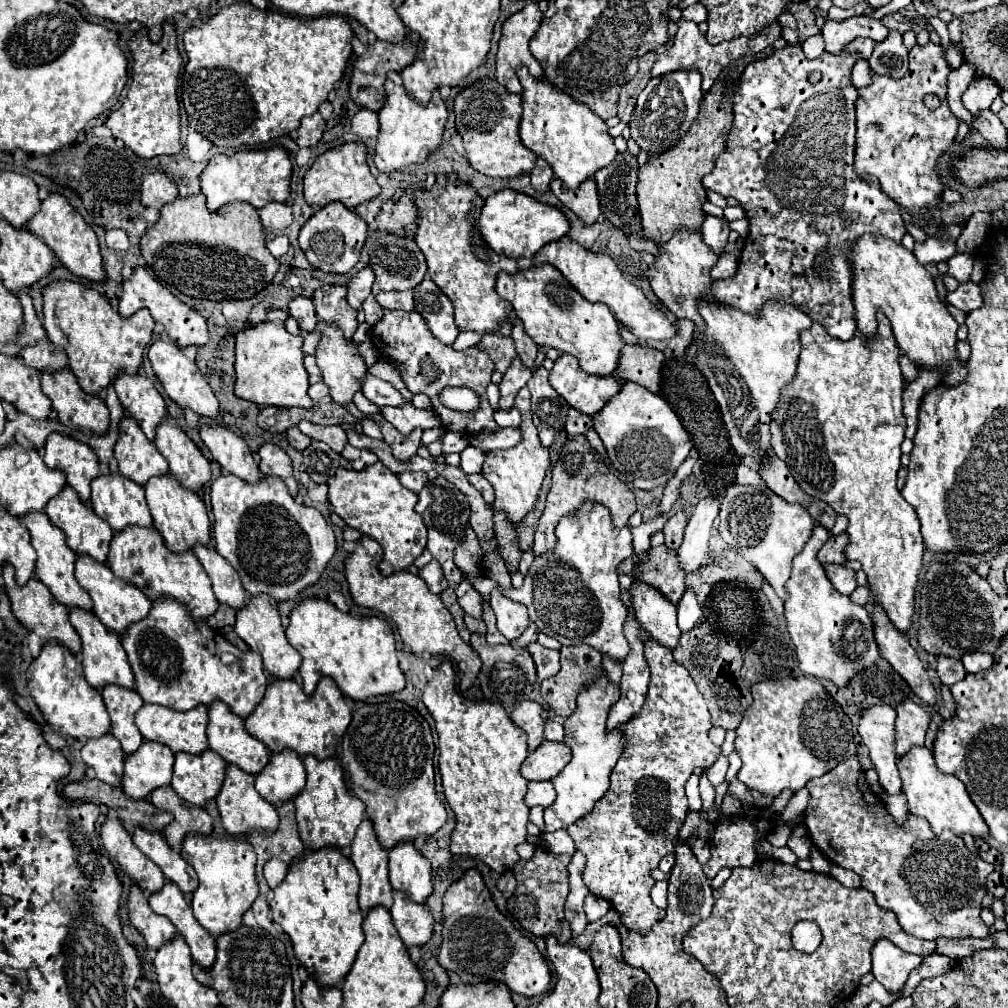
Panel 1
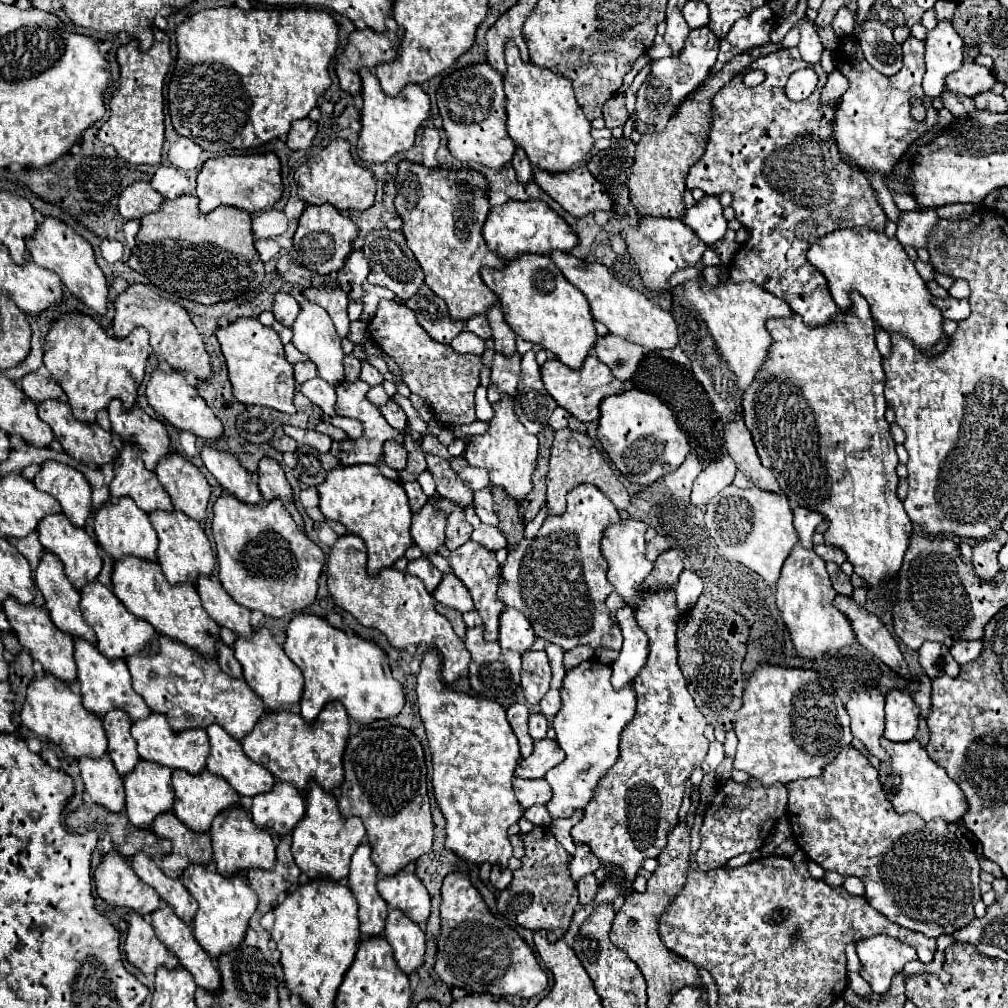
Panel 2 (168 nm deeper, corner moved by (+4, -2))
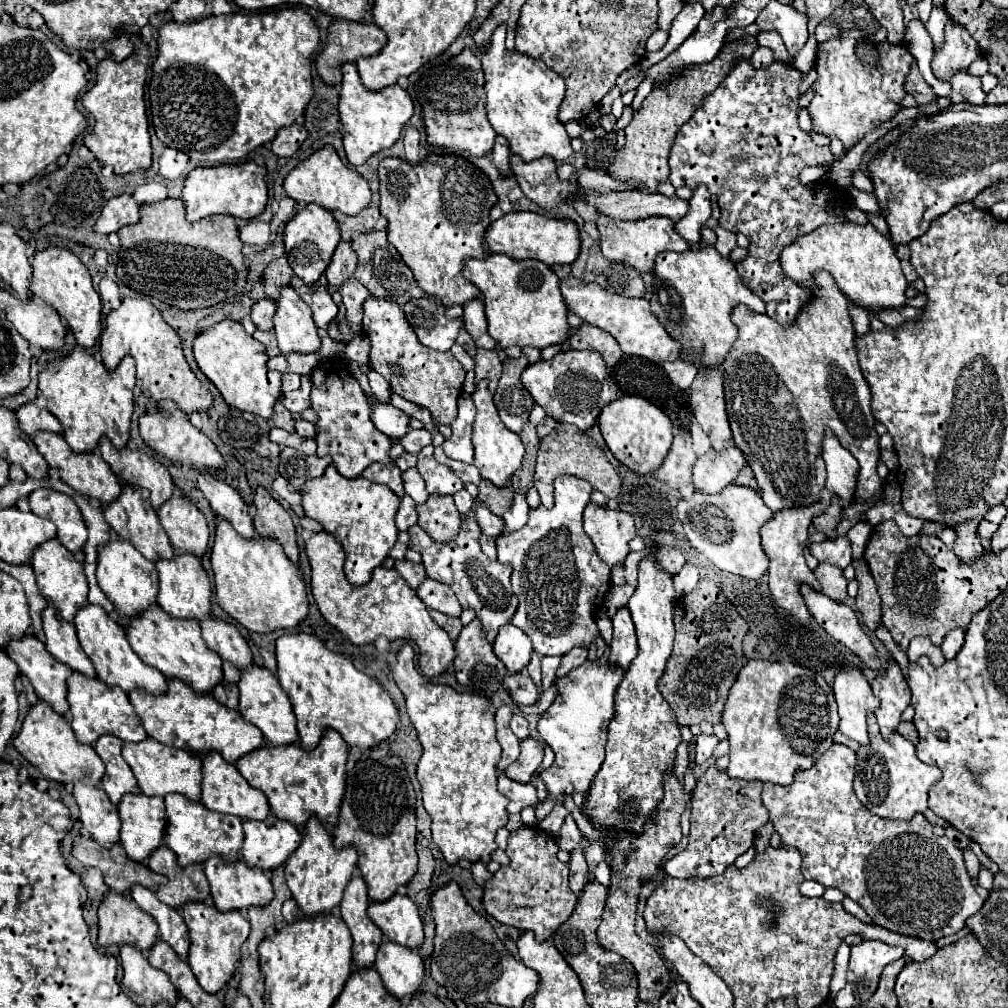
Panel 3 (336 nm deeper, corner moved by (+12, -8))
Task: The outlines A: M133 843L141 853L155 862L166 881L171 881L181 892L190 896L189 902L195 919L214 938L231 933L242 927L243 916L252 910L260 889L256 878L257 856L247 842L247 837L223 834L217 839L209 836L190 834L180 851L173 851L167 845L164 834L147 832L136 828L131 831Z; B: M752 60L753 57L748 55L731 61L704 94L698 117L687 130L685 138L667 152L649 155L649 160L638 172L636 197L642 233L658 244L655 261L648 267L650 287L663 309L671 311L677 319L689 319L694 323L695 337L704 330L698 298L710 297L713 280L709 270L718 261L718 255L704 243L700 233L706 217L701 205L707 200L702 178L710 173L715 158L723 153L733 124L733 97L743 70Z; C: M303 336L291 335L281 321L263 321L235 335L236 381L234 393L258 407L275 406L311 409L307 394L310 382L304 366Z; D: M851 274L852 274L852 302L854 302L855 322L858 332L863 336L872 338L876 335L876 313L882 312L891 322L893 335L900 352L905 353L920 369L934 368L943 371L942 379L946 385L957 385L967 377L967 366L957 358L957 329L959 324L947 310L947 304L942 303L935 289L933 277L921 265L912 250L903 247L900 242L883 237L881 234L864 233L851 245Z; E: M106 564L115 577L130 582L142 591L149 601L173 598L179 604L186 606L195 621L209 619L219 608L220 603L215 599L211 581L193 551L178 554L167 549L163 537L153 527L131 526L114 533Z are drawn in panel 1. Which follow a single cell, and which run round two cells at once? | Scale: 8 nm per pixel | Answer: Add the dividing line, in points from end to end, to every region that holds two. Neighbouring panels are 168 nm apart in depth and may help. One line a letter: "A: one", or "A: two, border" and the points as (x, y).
A: two, border (181, 852), (180, 856), (194, 870), (197, 877), (198, 884), (190, 896)
B: two, border (699, 231), (680, 227), (669, 238), (658, 244)
C: one
D: one
E: one

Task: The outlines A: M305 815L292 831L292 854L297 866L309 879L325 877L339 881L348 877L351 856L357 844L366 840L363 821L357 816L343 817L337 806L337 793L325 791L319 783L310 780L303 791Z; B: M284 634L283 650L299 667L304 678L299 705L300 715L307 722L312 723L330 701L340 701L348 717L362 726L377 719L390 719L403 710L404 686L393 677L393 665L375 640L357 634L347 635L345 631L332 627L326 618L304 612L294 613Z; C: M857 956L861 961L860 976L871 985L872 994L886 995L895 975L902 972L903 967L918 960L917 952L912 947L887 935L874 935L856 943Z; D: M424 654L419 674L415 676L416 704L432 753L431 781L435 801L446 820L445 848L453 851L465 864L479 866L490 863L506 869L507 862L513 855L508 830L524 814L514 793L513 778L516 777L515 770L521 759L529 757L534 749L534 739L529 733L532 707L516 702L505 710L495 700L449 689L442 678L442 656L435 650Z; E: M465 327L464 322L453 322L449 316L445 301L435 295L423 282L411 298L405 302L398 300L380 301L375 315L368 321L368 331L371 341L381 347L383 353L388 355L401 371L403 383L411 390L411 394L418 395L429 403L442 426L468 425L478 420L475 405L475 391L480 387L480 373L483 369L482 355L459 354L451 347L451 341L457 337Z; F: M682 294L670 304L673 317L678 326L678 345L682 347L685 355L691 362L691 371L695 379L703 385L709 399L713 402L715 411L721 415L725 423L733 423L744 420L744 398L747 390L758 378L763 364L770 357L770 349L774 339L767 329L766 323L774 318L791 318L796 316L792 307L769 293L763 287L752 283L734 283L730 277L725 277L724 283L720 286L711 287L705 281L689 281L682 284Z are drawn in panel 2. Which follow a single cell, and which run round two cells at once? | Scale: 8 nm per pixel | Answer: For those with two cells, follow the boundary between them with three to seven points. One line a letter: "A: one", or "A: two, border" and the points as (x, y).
A: one
B: one
C: one
D: two, border (506, 710), (506, 719), (515, 735), (522, 757)
E: two, border (404, 302), (414, 314), (418, 324), (432, 338), (449, 344)
F: one

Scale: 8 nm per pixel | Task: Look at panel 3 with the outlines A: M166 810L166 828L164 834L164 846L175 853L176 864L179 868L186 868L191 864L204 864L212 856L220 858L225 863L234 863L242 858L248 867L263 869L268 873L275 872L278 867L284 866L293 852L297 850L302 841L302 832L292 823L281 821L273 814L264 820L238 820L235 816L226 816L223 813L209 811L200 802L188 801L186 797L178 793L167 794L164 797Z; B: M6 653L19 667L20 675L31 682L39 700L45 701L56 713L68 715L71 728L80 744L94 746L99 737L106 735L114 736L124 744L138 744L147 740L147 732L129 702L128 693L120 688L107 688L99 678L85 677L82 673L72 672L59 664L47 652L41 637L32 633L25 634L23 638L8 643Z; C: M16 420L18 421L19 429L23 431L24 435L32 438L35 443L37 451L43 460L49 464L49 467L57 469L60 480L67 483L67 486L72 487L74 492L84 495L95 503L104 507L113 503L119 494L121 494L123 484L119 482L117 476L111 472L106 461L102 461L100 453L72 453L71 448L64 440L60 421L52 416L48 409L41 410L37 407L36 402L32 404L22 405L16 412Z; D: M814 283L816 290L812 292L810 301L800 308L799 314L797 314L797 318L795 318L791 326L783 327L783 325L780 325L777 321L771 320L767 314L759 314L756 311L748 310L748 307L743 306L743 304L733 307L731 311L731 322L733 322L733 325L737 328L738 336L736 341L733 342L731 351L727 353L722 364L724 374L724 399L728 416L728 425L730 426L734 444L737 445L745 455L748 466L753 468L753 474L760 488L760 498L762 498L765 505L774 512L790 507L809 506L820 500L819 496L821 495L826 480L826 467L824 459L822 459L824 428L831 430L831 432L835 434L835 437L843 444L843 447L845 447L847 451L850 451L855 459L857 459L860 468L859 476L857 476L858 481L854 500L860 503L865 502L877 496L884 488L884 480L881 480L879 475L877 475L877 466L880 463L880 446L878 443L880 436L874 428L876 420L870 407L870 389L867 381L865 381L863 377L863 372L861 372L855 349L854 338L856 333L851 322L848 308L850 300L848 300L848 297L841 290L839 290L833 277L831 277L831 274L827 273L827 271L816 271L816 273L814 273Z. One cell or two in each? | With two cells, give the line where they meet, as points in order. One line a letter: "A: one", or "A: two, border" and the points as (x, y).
A: two, border (243, 821), (241, 823), (243, 842), (239, 849), (240, 857)
B: two, border (72, 672), (66, 681), (68, 715)
C: two, border (61, 434), (39, 431), (32, 438)
D: one

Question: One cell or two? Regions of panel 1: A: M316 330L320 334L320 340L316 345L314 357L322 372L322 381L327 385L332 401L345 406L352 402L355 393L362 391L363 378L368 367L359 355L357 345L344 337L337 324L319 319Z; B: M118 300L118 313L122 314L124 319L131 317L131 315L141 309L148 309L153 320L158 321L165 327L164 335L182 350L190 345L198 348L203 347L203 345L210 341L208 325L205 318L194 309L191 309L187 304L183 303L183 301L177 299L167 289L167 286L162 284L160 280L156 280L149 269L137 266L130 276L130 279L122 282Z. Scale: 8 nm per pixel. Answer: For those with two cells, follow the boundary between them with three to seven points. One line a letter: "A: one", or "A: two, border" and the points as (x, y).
A: one
B: one

